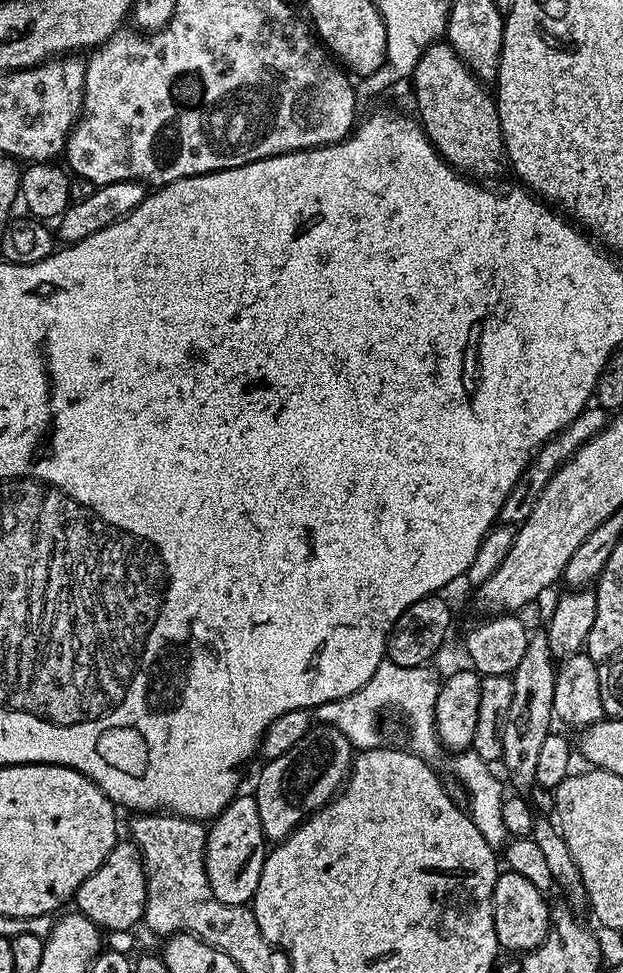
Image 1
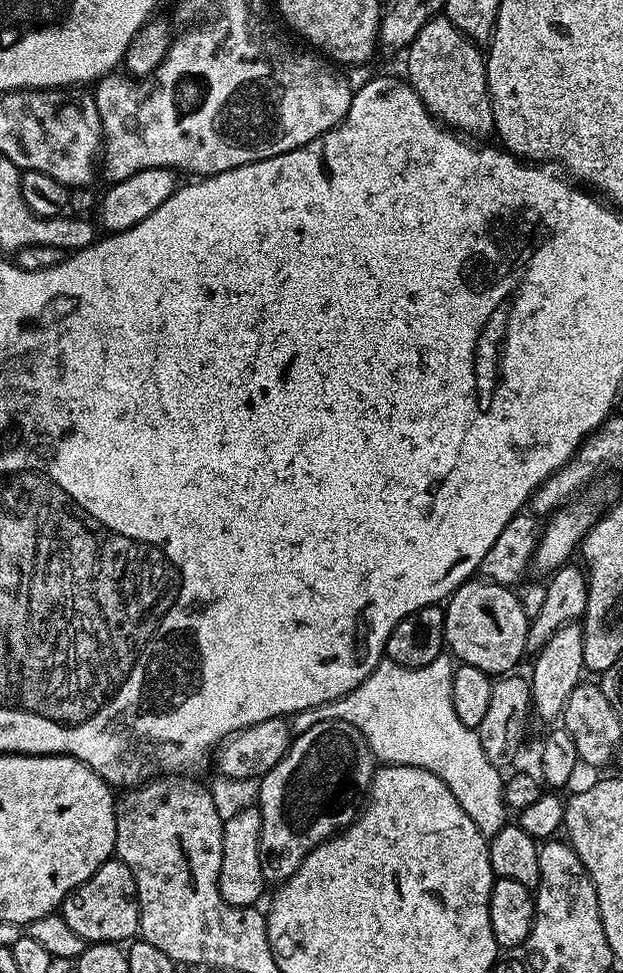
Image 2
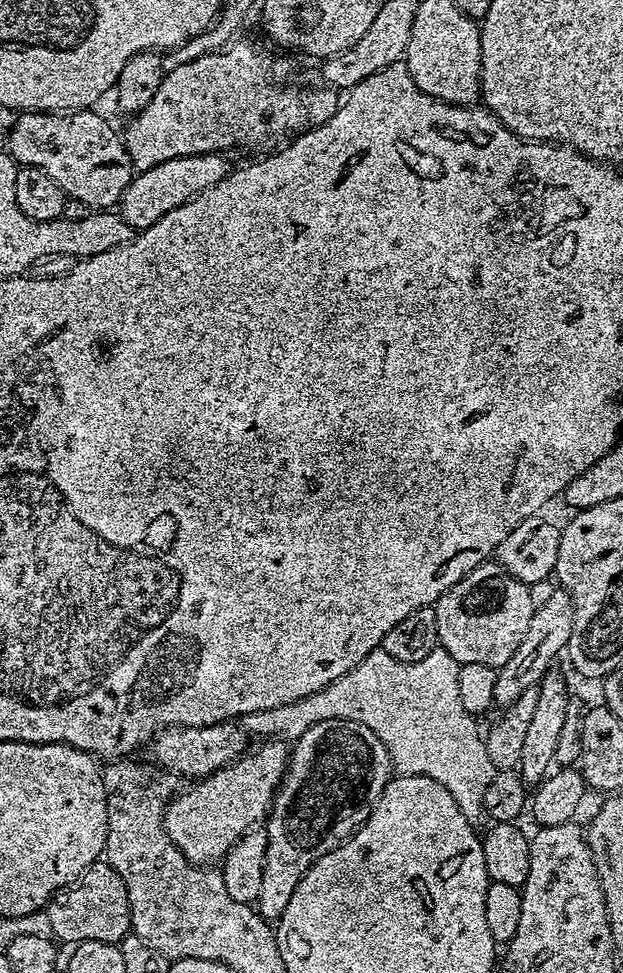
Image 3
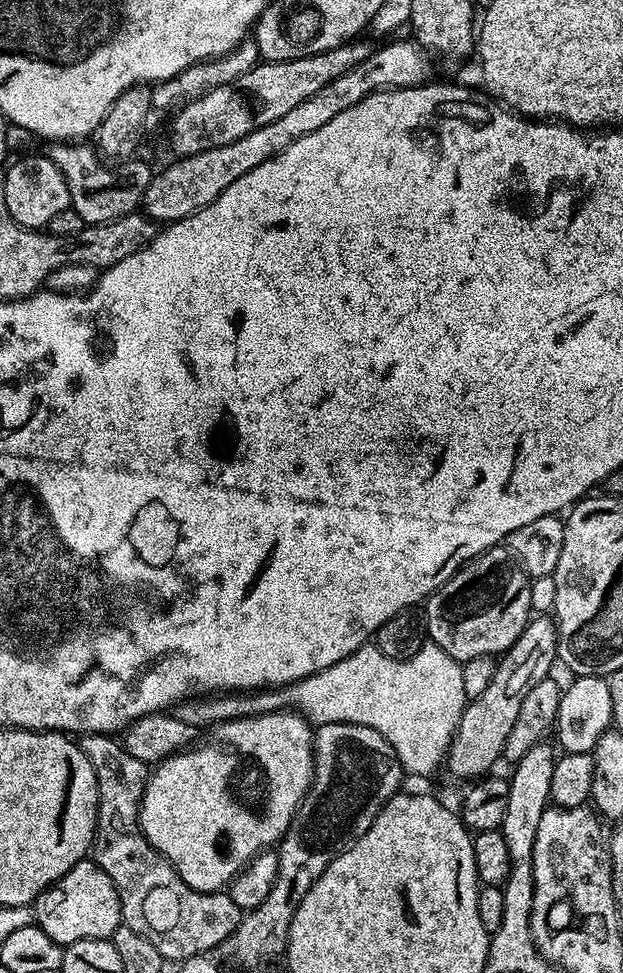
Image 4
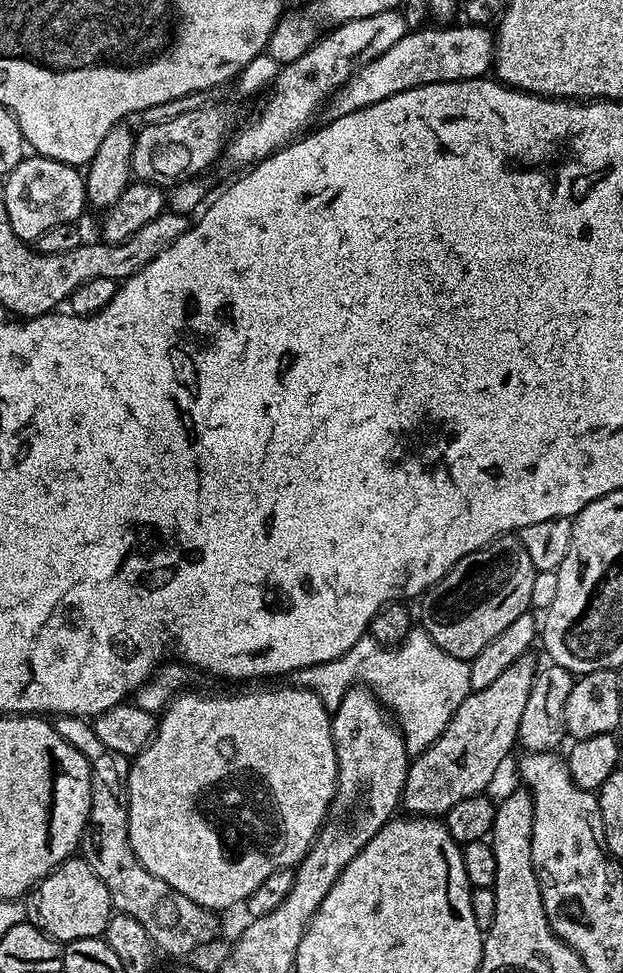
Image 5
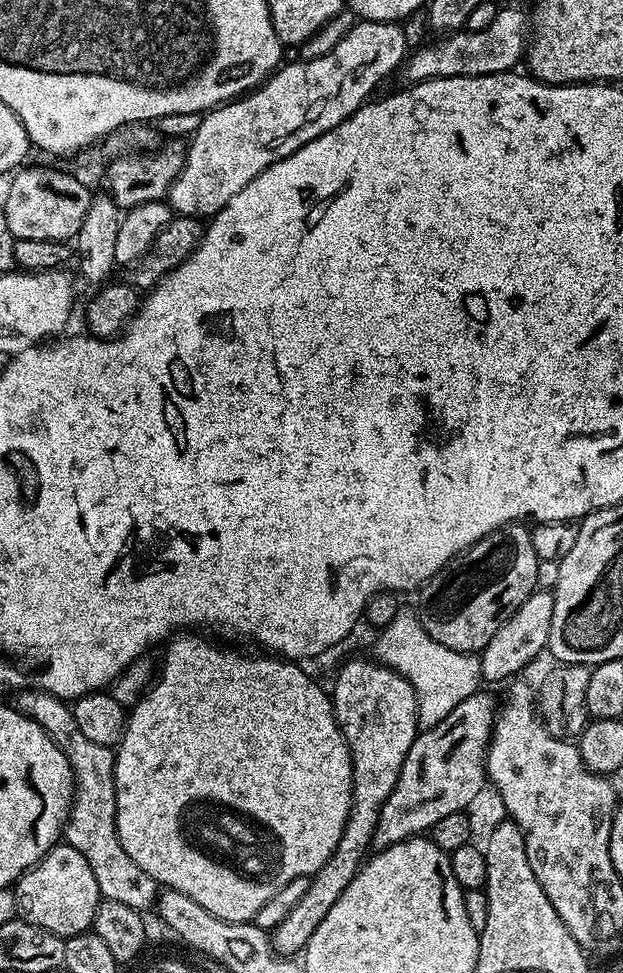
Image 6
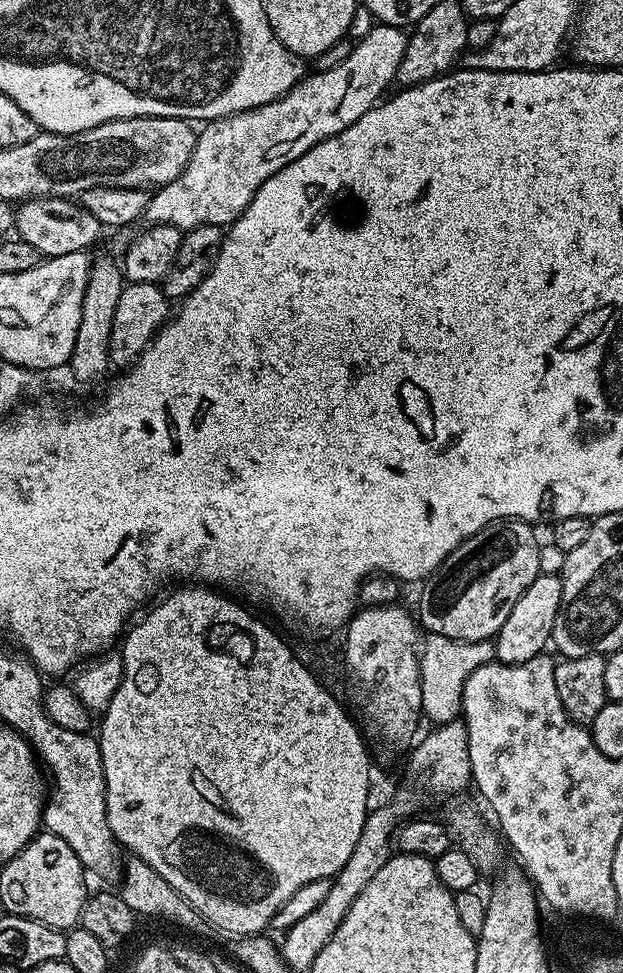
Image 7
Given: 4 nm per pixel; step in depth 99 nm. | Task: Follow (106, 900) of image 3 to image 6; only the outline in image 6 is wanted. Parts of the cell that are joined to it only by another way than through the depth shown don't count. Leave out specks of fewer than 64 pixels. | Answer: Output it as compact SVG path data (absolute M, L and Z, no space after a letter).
M67 842L53 846L33 868L22 873L14 891L16 910L23 919L42 926L42 930L50 930L50 934L65 938L91 929L102 899L90 862L86 862L86 858L82 858L82 854Z

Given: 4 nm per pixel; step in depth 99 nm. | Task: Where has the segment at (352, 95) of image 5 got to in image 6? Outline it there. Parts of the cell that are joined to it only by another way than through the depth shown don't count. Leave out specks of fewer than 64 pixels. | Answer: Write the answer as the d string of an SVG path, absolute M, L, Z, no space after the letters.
M501 7L494 18L494 22L490 23L484 30L470 32L461 30L445 35L437 44L428 44L425 48L420 48L416 53L413 51L411 55L405 59L402 65L402 73L409 85L421 84L424 80L437 80L438 78L454 78L455 76L497 76L500 72L511 72L517 67L516 63L523 61L526 56L526 49L530 39L530 16L524 13L520 8Z

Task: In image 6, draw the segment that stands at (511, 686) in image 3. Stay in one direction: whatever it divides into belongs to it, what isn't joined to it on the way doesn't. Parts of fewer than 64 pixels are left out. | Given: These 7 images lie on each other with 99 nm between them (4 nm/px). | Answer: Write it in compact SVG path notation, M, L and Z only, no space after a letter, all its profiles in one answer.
M476 691L470 698L458 702L442 722L433 728L425 728L417 735L410 746L410 754L406 754L406 762L402 762L402 774L398 774L398 782L386 798L378 816L378 826L374 830L372 848L379 850L389 848L398 842L427 833L442 818L455 812L464 812L468 803L473 801L474 794L482 790L486 784L486 761L488 759L488 744L492 740L492 727L496 724L498 704L484 693Z

